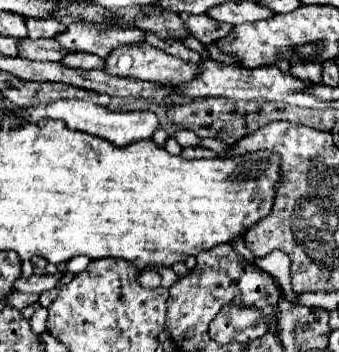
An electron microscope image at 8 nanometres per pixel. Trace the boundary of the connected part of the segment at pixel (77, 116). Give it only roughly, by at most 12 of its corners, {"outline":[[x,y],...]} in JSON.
{"outline":[[88,100],[20,112],[30,122],[64,120],[116,146],[148,140],[154,112],[110,112]]}

